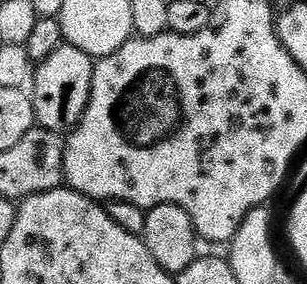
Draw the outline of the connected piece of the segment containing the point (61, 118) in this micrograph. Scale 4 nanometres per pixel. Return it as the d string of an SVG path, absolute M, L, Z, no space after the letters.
M66 43L59 45L53 55L36 64L35 79L29 92L31 102L35 105L38 128L67 135L79 126L89 103L96 64L96 58Z

